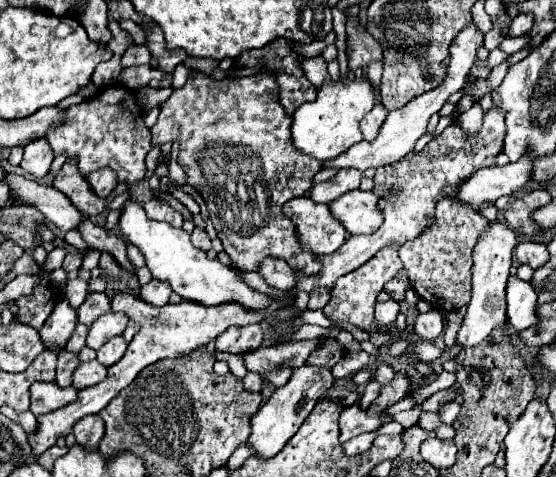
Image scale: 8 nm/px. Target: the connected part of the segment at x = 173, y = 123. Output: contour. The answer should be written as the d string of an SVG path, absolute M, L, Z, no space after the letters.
M190 70L188 82L182 88L172 90L170 98L160 108L158 122L152 126L152 146L178 142L178 162L186 170L188 184L204 198L218 238L224 244L224 252L240 270L256 270L264 256L284 258L292 268L306 274L316 274L320 270L316 256L300 248L292 222L282 214L282 204L310 190L314 174L322 168L320 160L314 160L292 146L290 124L292 118L286 116L284 108L278 104L278 86L274 76L254 74L212 80L198 70Z

